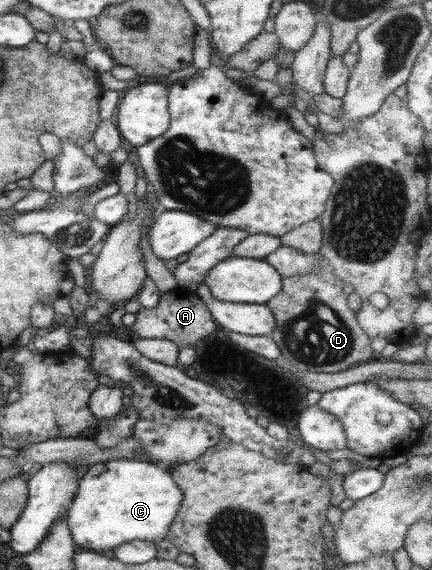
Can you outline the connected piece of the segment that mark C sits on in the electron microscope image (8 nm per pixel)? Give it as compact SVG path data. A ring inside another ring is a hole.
M112 459L88 467L66 522L74 542L83 550L109 554L114 547L133 540L157 543L166 539L183 498L171 471L149 461Z

